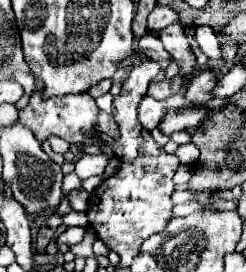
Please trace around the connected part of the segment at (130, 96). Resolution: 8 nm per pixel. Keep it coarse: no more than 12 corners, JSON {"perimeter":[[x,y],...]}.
{"perimeter":[[151,59],[135,69],[113,97],[119,139],[113,153],[133,161],[141,145],[137,107],[161,69]]}

